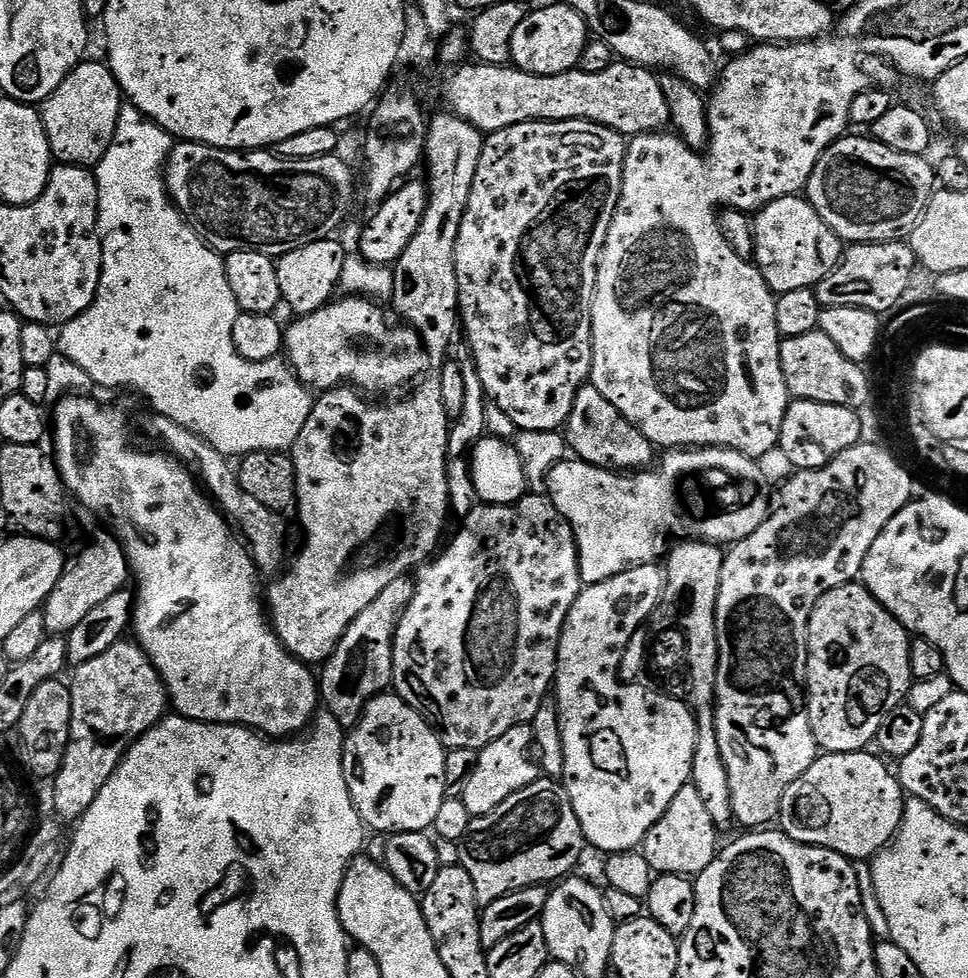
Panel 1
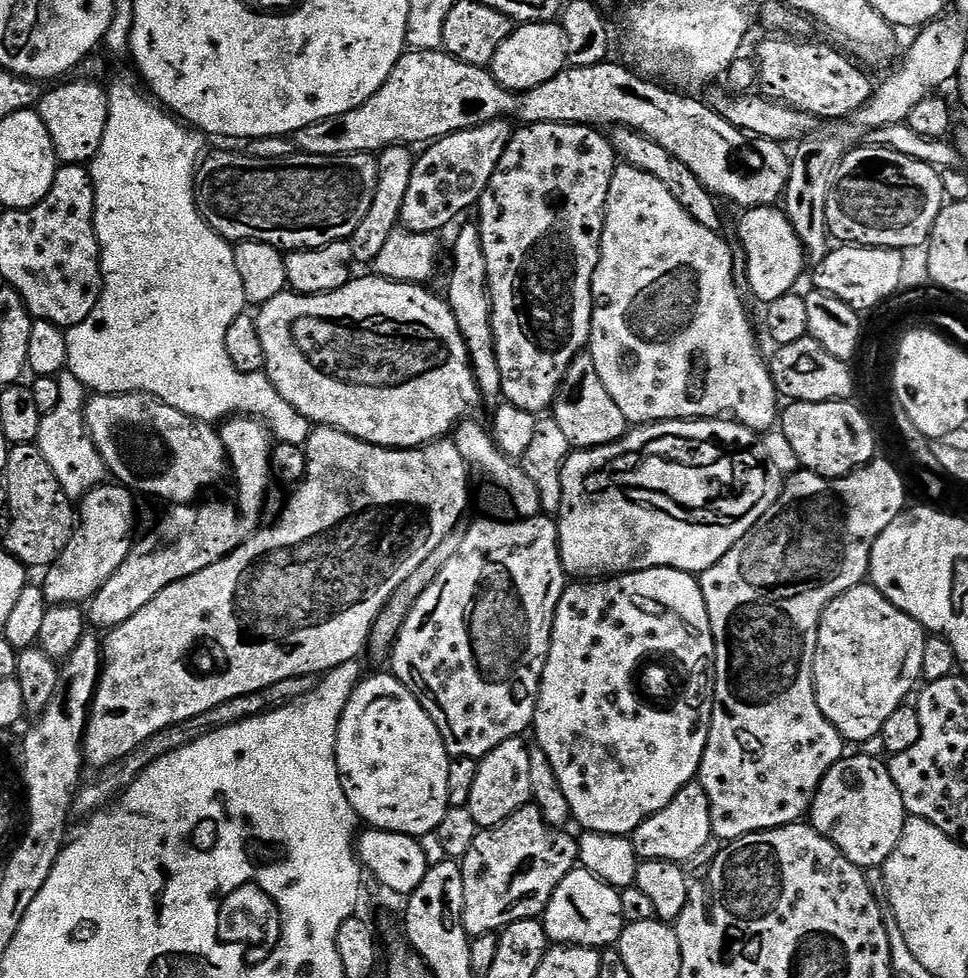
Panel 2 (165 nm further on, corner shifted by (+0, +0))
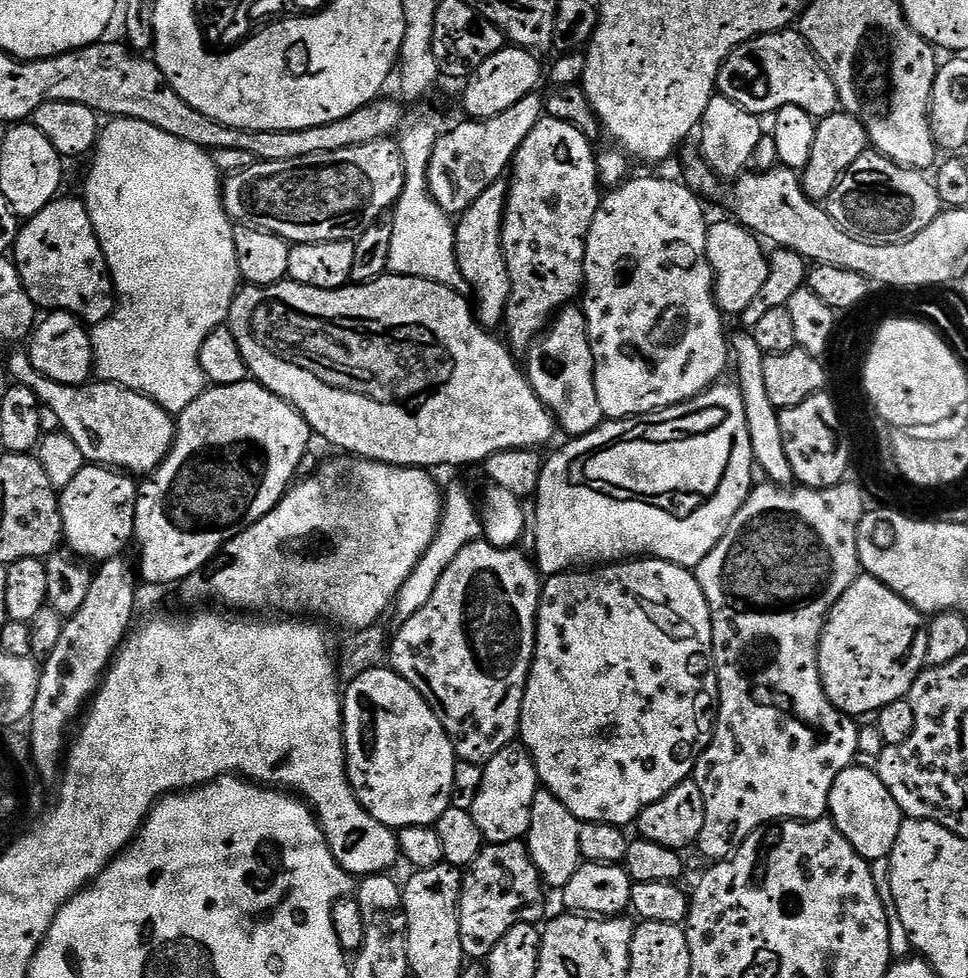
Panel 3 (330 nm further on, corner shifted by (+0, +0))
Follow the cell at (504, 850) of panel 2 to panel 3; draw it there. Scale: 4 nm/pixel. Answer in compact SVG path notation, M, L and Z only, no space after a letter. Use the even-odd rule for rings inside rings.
M515 840L505 844L488 844L480 857L475 860L464 876L464 885L460 891L460 937L465 957L472 962L483 961L502 942L502 934L519 924L536 924L543 921L544 892L546 885L540 876L538 866L534 864L528 853L524 840Z

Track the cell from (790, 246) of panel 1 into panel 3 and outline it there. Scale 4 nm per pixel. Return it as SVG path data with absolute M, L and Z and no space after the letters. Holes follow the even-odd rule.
M720 220L717 224L715 221L709 227L706 252L712 274L716 277L716 301L721 312L739 314L760 296L760 291L766 286L770 260L760 249L762 244L755 232L749 232L743 224L729 220Z

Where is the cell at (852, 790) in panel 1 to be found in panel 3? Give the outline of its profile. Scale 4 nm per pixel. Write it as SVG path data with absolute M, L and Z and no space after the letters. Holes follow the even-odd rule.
M853 766L842 770L838 778L834 778L834 786L830 790L827 815L837 830L854 846L854 850L864 860L887 860L894 850L894 842L898 842L898 830L906 819L900 811L898 802L890 794L890 790L882 782L879 771Z

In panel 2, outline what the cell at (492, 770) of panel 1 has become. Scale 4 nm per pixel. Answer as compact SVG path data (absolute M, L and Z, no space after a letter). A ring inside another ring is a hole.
M523 739L502 742L490 754L478 763L478 778L474 778L474 790L470 790L470 798L466 807L474 814L474 822L480 828L493 828L502 823L510 814L524 808L532 800L530 786L530 754L529 745Z

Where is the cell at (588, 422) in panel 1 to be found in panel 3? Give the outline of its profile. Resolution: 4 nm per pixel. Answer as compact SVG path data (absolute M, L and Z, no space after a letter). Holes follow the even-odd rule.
M583 307L561 308L544 335L531 345L526 355L528 381L552 413L557 425L569 432L569 437L585 436L605 423L606 417L598 402L598 390L594 390L594 354Z

